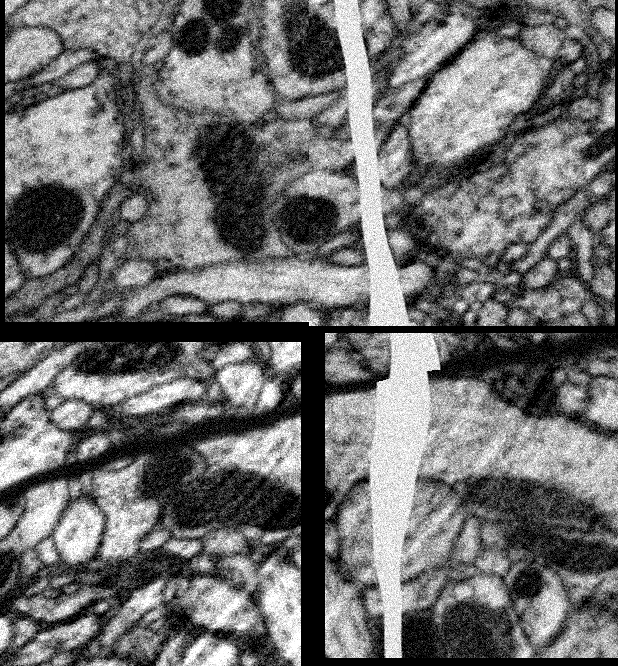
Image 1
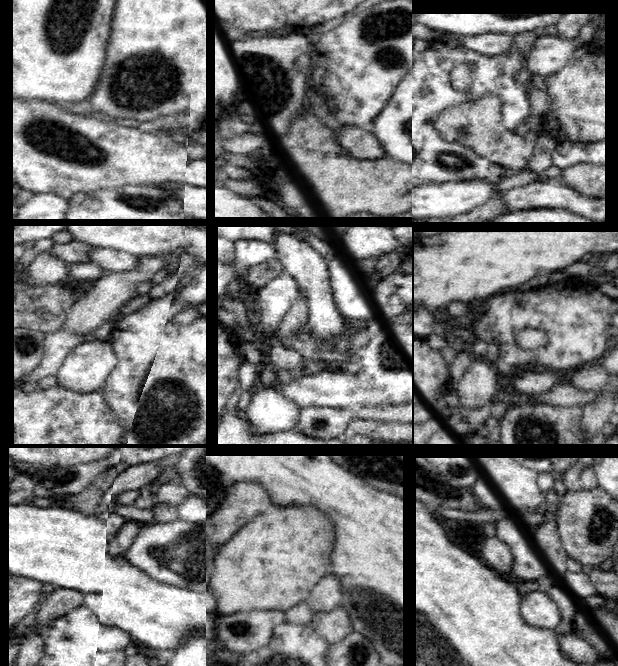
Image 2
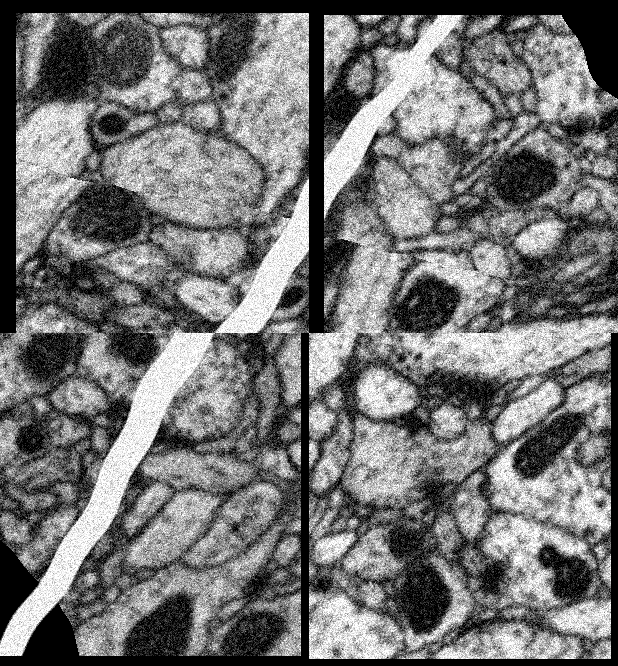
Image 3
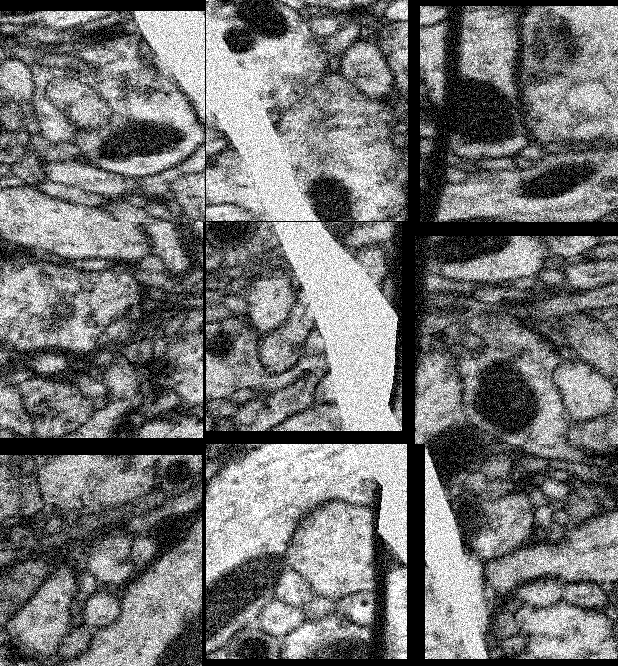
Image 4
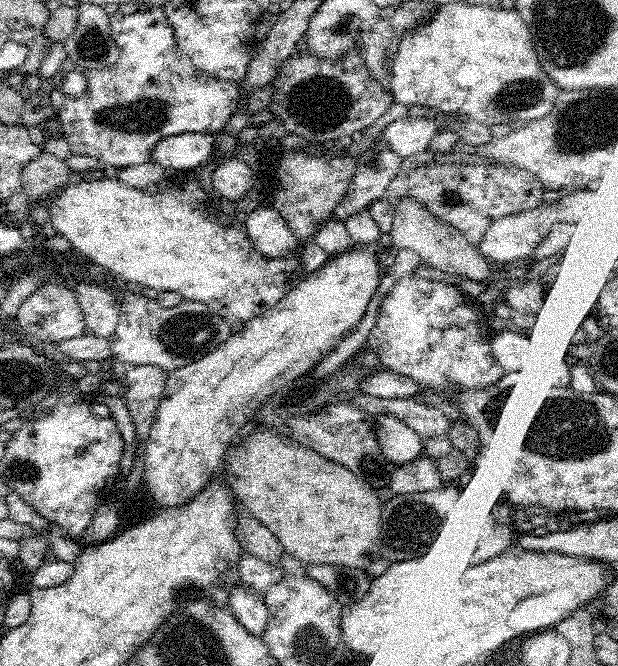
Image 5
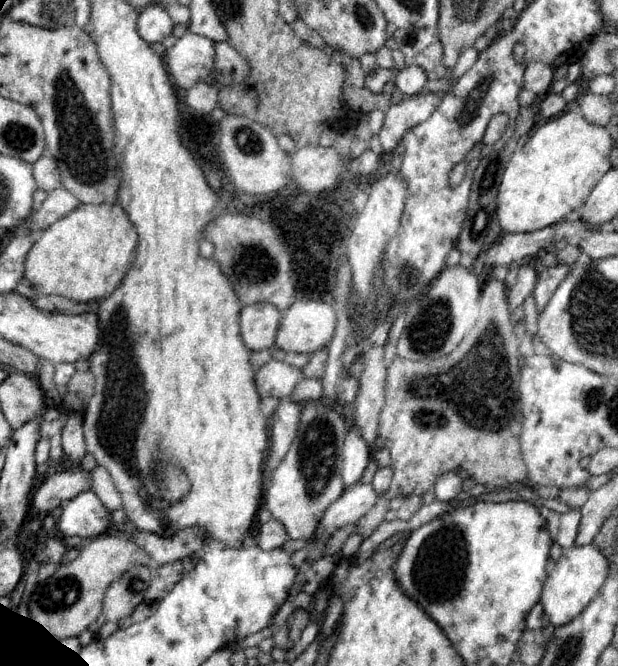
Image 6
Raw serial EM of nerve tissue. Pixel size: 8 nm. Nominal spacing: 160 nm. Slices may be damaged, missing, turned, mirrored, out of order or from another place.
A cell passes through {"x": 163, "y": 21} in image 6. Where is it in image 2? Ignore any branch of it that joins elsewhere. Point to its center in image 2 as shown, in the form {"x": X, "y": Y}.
{"x": 536, "y": 608}

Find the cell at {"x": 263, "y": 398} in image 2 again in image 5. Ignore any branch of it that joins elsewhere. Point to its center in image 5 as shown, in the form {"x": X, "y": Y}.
{"x": 400, "y": 445}

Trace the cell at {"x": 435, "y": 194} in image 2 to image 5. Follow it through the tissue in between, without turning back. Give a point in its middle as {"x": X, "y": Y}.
{"x": 182, "y": 153}

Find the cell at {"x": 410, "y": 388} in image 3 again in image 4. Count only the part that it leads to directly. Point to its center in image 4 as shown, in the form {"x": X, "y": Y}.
{"x": 271, "y": 300}

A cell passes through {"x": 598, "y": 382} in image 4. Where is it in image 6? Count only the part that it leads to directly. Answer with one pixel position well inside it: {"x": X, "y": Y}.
{"x": 84, "y": 517}

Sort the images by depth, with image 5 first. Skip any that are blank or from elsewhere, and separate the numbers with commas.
5, 3, 2, 4, 1, 6

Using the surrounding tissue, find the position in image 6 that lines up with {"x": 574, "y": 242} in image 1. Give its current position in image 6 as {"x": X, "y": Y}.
{"x": 410, "y": 77}

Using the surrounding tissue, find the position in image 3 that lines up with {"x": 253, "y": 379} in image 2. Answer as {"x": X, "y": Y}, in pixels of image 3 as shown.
{"x": 241, "y": 340}

